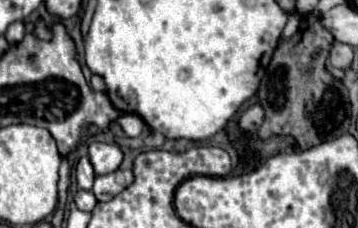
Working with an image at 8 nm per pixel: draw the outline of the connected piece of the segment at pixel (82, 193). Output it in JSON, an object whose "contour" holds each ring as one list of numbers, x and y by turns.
{"contour":[[78,190,76,196,74,196,74,204,78,210,84,210,84,212,92,212,94,206,96,206,96,196,88,190]]}

